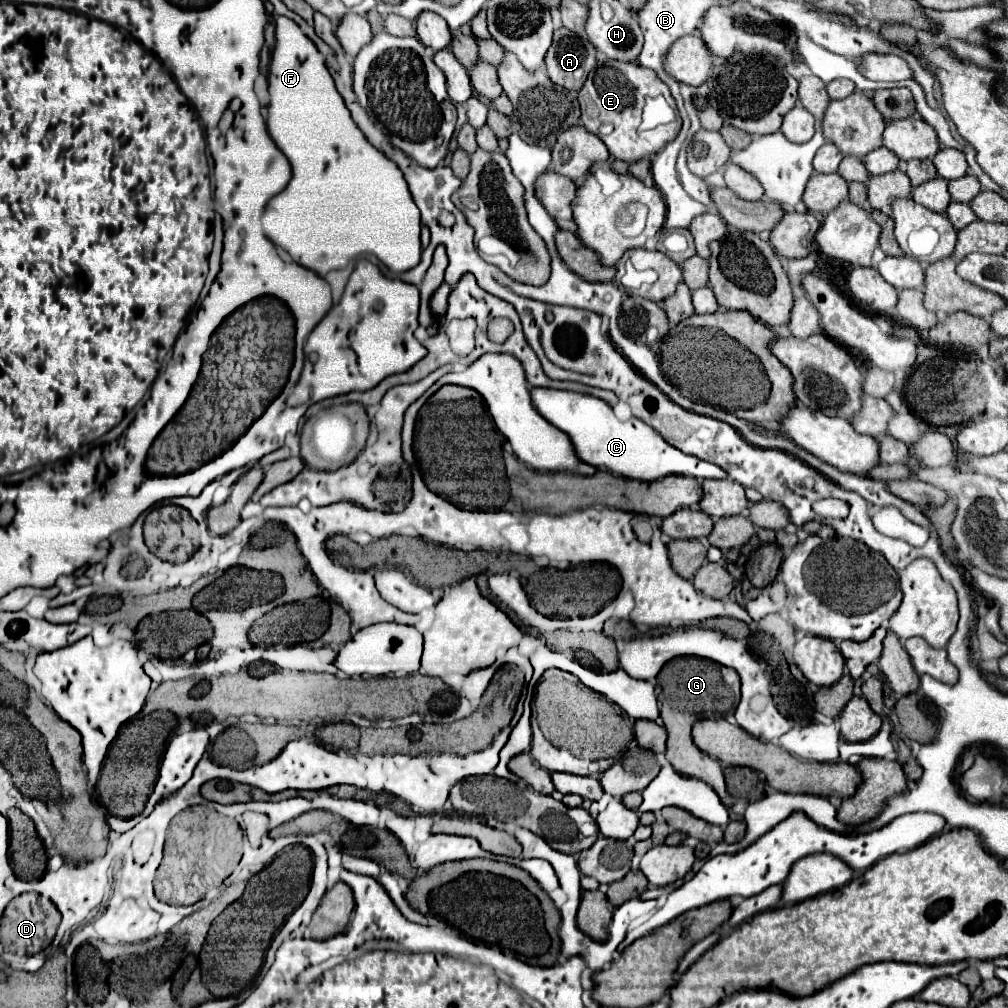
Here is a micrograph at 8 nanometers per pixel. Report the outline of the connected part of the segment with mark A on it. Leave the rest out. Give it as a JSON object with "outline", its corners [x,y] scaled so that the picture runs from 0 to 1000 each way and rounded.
{"outline":[[[554,28],[540,62],[548,81],[563,89],[575,89],[585,69],[591,65],[591,48],[587,48],[583,38],[563,28]]]}

